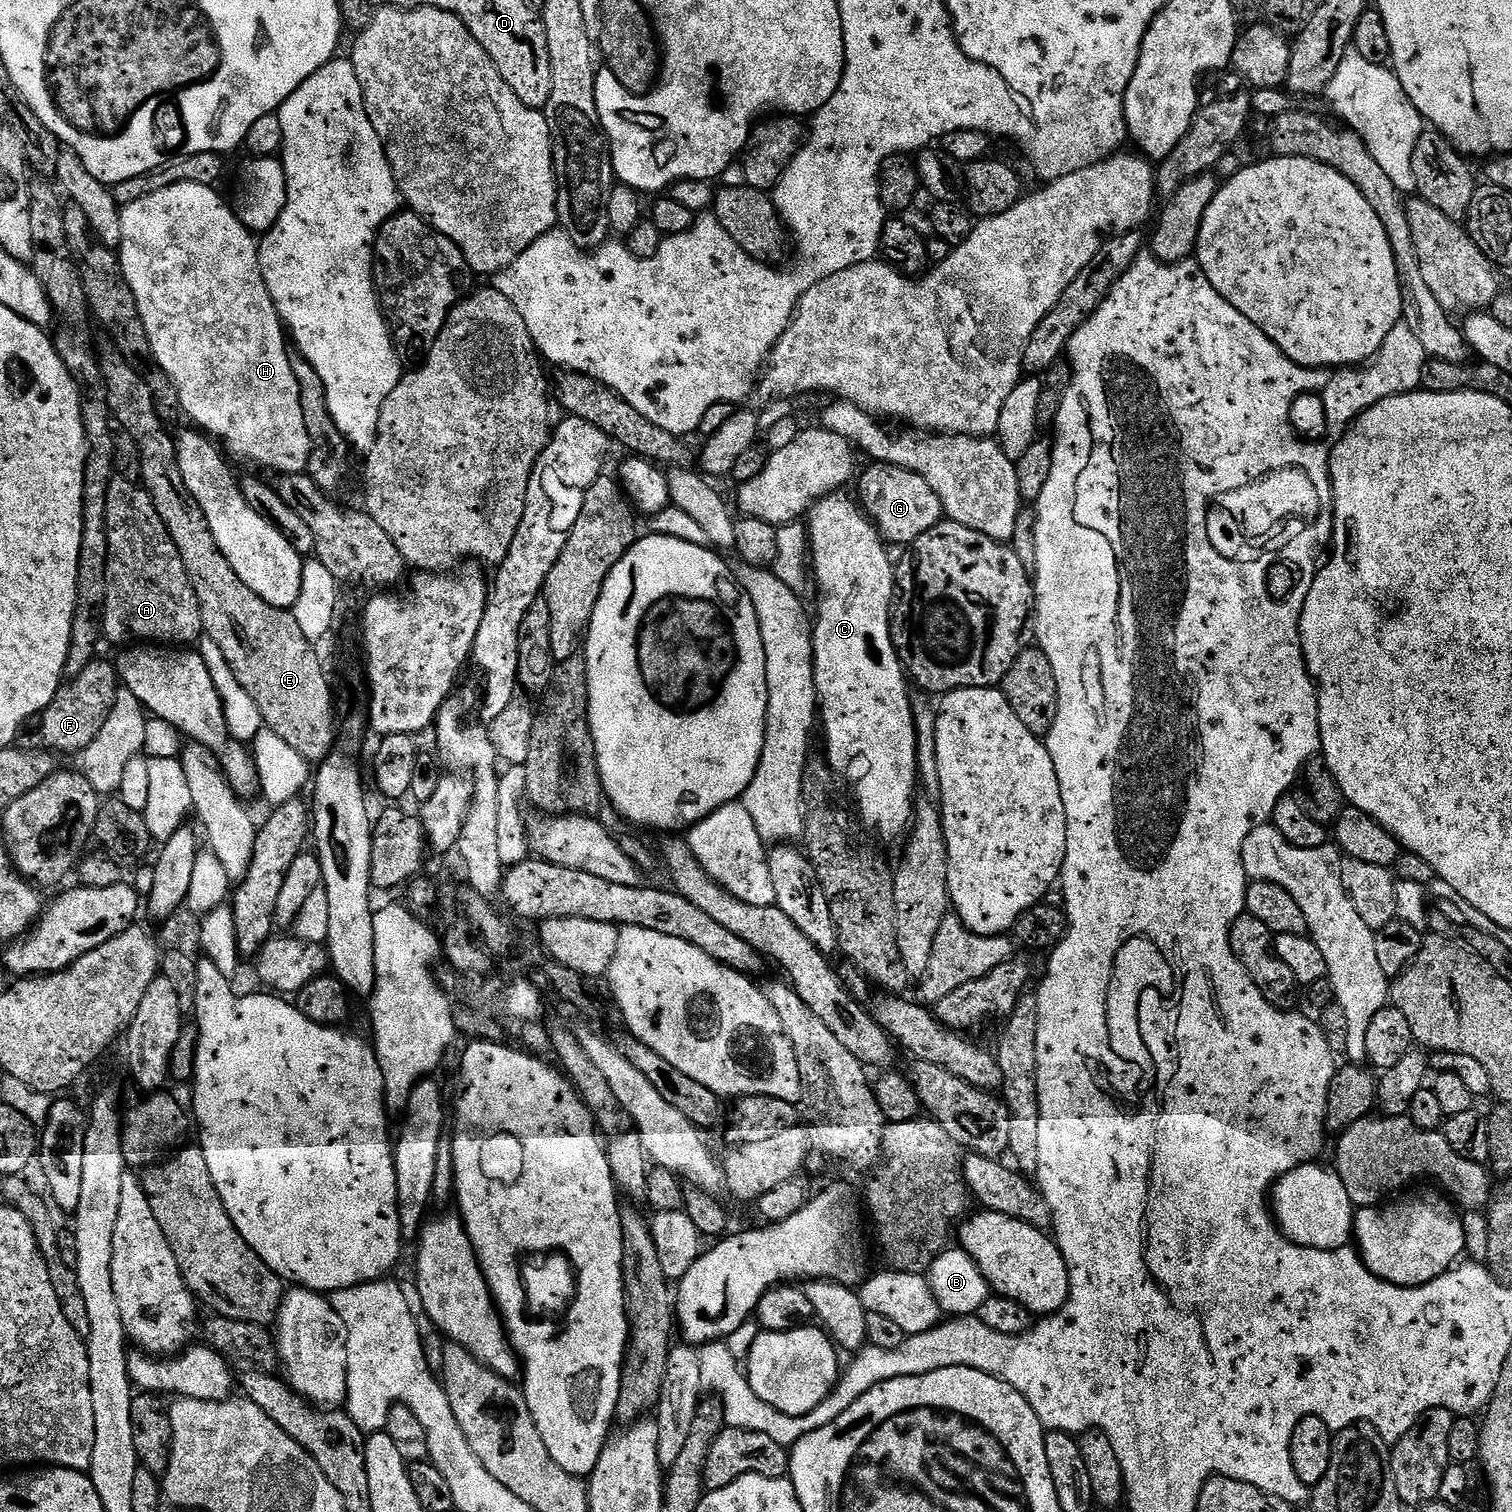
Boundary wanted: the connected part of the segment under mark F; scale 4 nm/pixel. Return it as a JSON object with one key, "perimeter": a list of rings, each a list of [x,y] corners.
{"perimeter":[[[111,659],[102,660],[86,666],[80,676],[61,683],[50,706],[44,709],[42,721],[44,720],[45,749],[56,754],[61,754],[60,752],[79,754],[82,750],[86,750],[86,746],[90,746],[90,742],[94,742],[94,738],[98,738],[98,730],[102,730],[114,706],[118,687],[115,663]]]}

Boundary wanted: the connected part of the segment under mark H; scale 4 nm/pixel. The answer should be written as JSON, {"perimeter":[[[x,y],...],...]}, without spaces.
{"perimeter":[[[182,182],[174,186],[166,186],[166,190],[146,194],[146,198],[138,198],[138,202],[123,205],[120,208],[122,226],[122,238],[118,249],[120,265],[124,271],[126,282],[136,299],[142,322],[146,326],[146,334],[150,338],[150,350],[154,354],[158,366],[162,366],[162,370],[166,370],[166,374],[170,374],[170,378],[178,390],[179,411],[183,415],[185,412],[196,423],[193,425],[197,429],[203,430],[209,437],[215,438],[229,453],[232,451],[240,460],[249,460],[250,463],[257,464],[260,468],[273,468],[273,473],[276,474],[304,472],[308,467],[312,447],[310,446],[310,434],[306,434],[306,418],[302,418],[302,398],[298,390],[298,378],[294,378],[286,329],[270,298],[270,290],[266,290],[266,282],[262,278],[257,237],[249,232],[247,226],[236,216],[233,205],[229,201],[227,204],[216,191],[215,187],[207,188],[201,184]]]}

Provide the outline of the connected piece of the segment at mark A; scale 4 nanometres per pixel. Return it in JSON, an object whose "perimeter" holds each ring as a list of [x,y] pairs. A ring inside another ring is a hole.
{"perimeter":[[[120,474],[113,475],[110,486],[106,490],[106,542],[108,543],[108,557],[106,558],[106,594],[104,595],[100,613],[100,627],[103,639],[107,643],[109,640],[112,644],[120,644],[119,646],[128,646],[133,642],[151,642],[156,646],[195,645],[201,639],[204,631],[202,614],[198,606],[198,594],[194,594],[194,586],[186,574],[186,566],[182,566],[182,554],[178,554],[178,546],[174,546],[174,538],[170,538],[162,518],[158,518],[158,510],[154,510],[154,502],[150,498],[150,494],[144,488],[143,483],[133,480],[127,480],[126,477],[120,476]]]}

